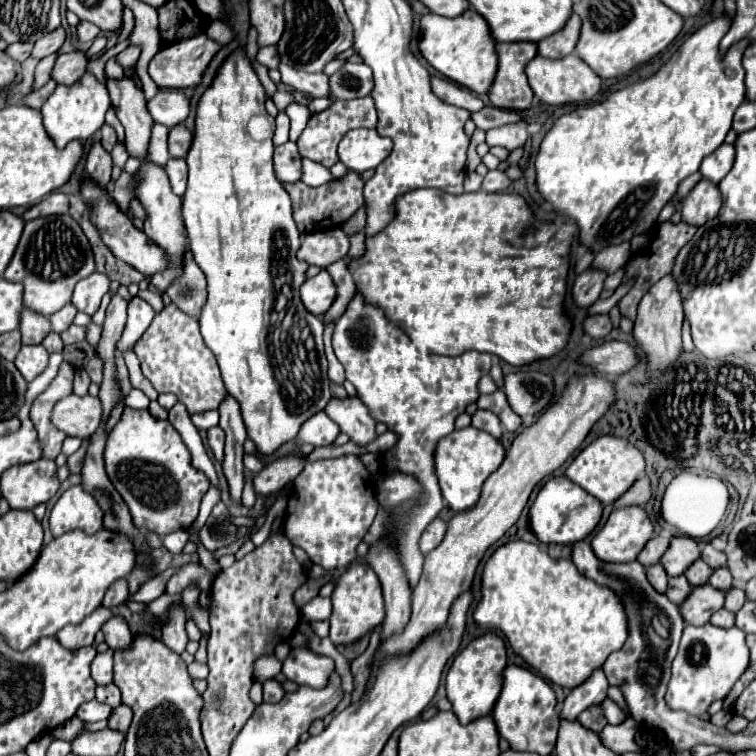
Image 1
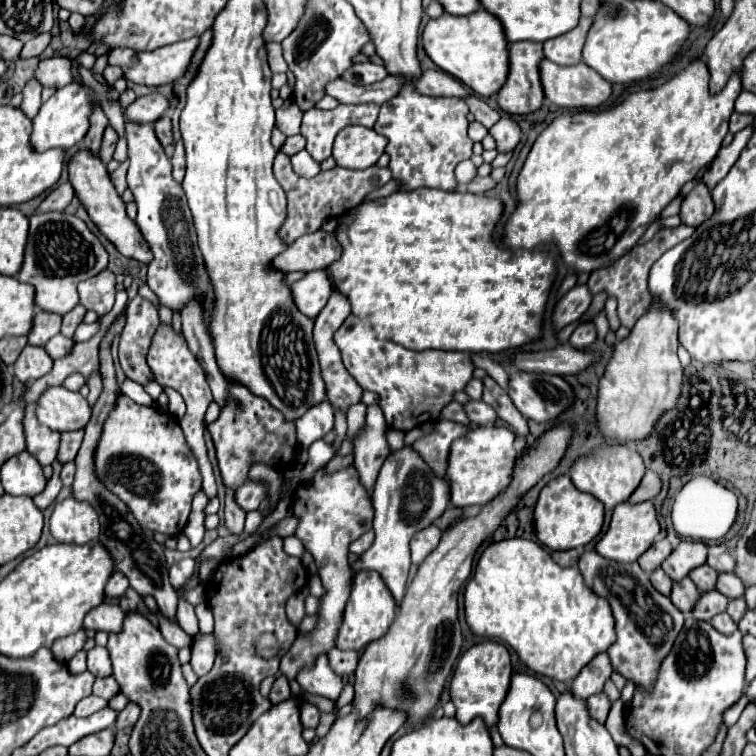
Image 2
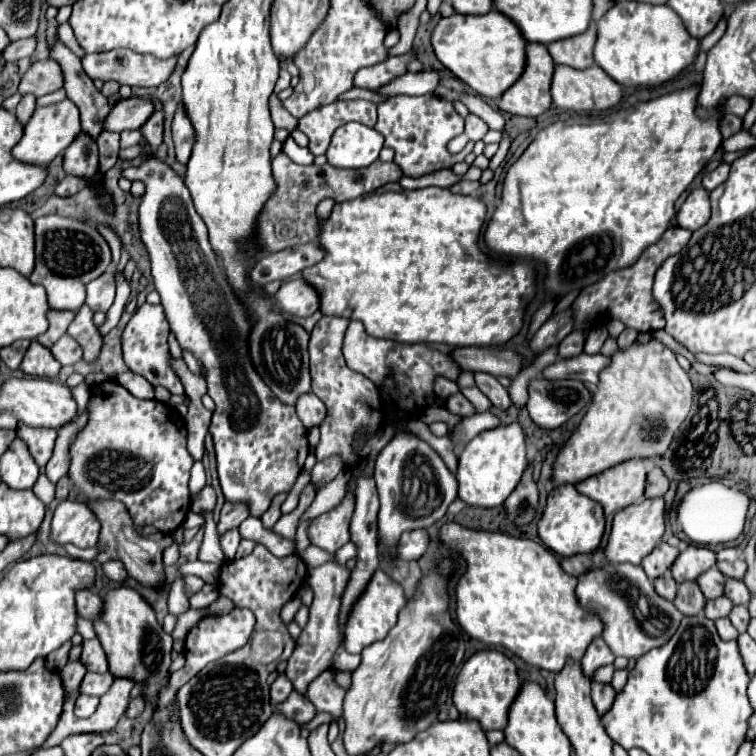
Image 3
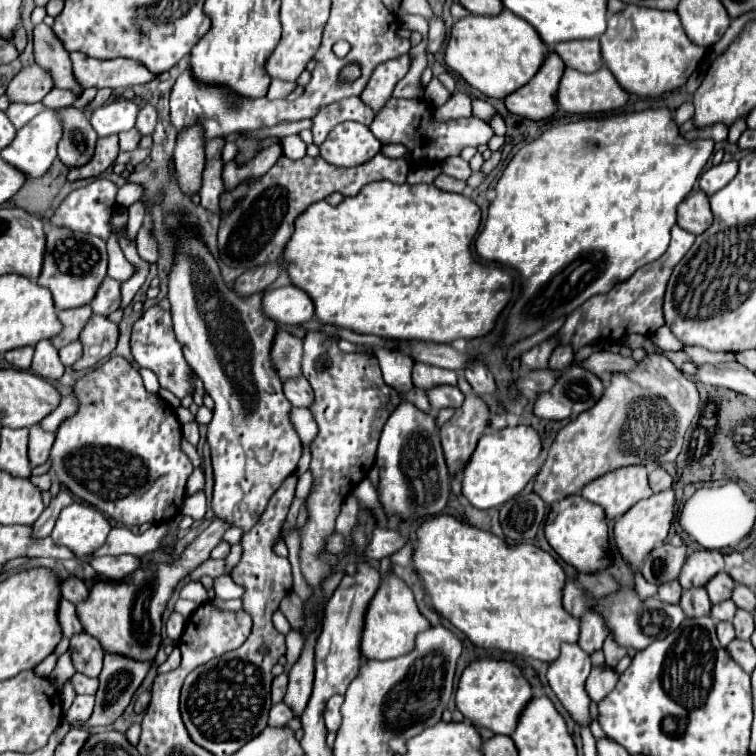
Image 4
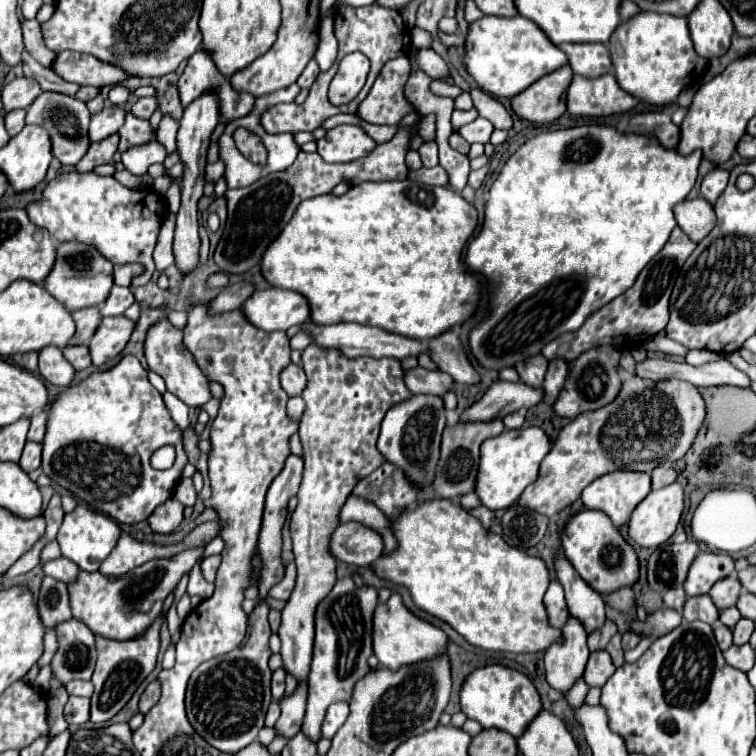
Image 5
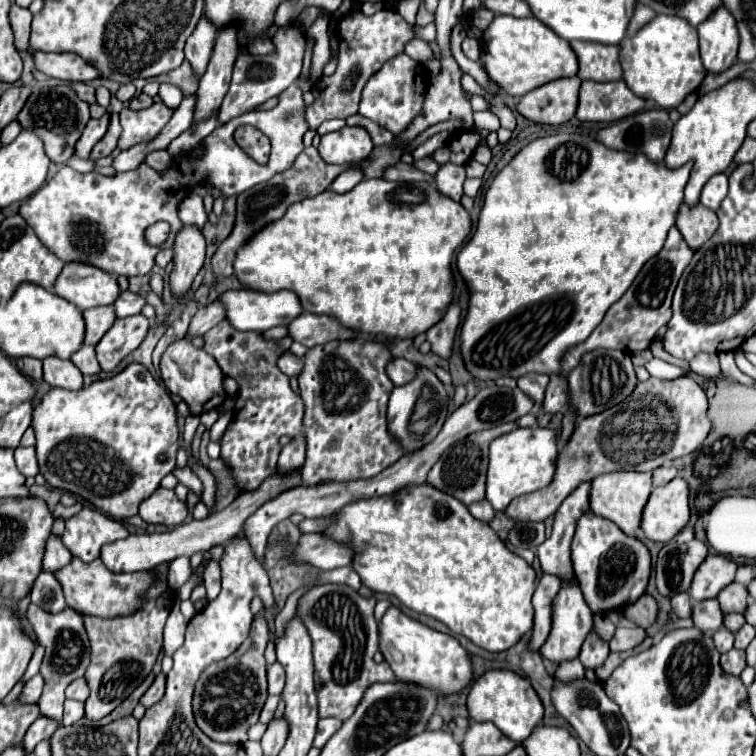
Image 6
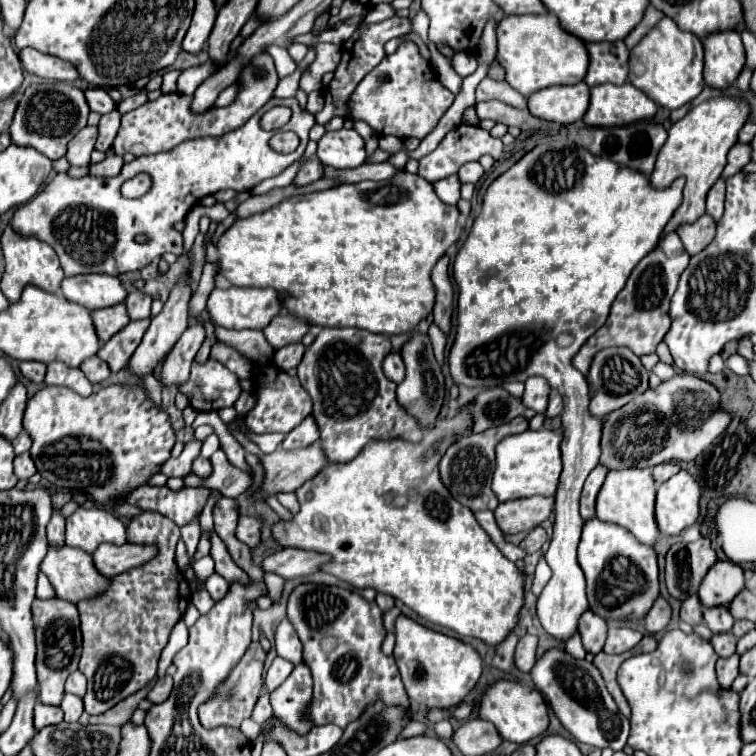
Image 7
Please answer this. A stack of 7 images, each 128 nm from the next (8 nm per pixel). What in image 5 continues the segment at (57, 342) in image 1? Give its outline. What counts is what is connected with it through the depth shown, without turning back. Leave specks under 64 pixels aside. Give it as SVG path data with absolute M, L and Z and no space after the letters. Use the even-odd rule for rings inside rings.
M66 346L62 352L64 352L66 360L74 366L74 370L86 370L92 366L88 346Z

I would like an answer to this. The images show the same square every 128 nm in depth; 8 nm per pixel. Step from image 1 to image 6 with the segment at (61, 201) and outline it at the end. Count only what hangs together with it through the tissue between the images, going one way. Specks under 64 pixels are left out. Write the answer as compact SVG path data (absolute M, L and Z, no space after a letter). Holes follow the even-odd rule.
M110 112L110 126L108 126L108 132L106 132L104 138L92 148L90 160L96 160L96 158L102 158L102 156L112 154L112 150L116 148L118 138L120 138L120 122L118 122L118 114L116 114L116 112Z

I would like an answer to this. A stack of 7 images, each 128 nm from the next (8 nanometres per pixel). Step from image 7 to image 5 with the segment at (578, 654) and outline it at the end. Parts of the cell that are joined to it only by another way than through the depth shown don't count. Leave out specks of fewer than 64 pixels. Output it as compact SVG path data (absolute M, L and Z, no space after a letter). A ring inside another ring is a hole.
M581 677L565 694L565 698L573 709L579 708L583 704L588 690L589 686L586 684L583 677Z

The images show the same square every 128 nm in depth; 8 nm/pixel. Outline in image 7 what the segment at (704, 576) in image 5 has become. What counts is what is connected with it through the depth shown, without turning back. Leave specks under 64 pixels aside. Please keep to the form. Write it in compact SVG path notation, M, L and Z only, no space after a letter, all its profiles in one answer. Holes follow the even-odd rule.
M718 560L702 580L698 596L702 606L714 608L714 606L728 606L732 598L736 598L742 590L744 590L742 566L728 560Z

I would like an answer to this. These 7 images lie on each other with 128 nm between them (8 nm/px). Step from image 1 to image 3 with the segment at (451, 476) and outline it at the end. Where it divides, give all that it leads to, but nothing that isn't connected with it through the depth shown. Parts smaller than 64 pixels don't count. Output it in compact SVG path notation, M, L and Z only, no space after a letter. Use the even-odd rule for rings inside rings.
M520 424L498 426L492 430L486 430L480 436L472 438L466 444L464 452L460 454L458 472L456 472L458 498L470 506L496 508L514 492L528 464L530 462L526 456L526 436Z

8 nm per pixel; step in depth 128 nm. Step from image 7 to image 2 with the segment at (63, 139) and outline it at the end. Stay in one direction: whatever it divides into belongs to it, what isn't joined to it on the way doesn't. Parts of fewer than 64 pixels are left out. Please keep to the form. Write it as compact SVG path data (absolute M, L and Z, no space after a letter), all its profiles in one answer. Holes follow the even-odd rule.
M82 148L70 158L68 174L70 174L70 182L72 182L74 190L76 190L76 196L82 200L84 208L88 210L90 218L100 228L100 232L118 248L120 254L124 254L128 258L136 258L136 260L148 264L152 260L152 252L146 250L146 242L144 242L138 226L126 216L124 202L118 196L114 184L110 182L110 174L108 174L104 162L98 160L96 156L92 156L92 152L88 152L86 148Z

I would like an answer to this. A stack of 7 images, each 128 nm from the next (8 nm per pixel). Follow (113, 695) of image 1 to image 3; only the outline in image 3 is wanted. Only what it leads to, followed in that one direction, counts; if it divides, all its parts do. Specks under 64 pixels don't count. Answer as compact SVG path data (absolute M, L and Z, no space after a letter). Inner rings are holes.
M86 672L86 676L80 682L80 692L88 696L102 696L112 684L112 674L96 674L96 672Z

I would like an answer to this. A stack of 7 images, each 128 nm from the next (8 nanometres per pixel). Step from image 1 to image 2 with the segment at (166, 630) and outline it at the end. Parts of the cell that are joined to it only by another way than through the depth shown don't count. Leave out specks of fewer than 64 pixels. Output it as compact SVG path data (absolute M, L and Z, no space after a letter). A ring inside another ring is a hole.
M124 318L118 320L118 324L114 324L106 338L102 340L100 344L100 372L102 372L102 382L104 382L104 390L98 398L98 402L94 404L92 408L92 420L86 424L86 436L84 436L84 442L80 446L80 452L74 460L76 464L76 476L74 476L74 484L72 484L72 496L80 502L88 502L92 504L92 508L96 508L98 516L100 516L100 524L102 524L102 532L100 532L100 544L104 544L104 548L108 548L108 554L112 556L114 564L116 564L116 570L120 570L128 580L130 580L130 586L142 594L142 596L152 596L156 602L158 602L158 608L162 610L162 614L172 620L176 616L176 602L178 602L178 596L176 596L176 590L174 586L170 584L168 580L168 564L166 564L166 556L164 556L164 546L158 544L152 536L146 536L142 532L142 528L136 524L136 518L132 516L132 512L128 512L128 506L118 498L114 496L112 492L108 492L100 482L98 478L94 476L94 464L92 464L92 452L96 448L96 442L100 438L100 432L102 432L102 424L108 416L108 412L112 410L116 398L120 396L120 388L118 388L118 382L116 382L116 376L114 376L114 364L112 364L112 356L110 356L110 342L116 334L122 332L122 326L124 326Z

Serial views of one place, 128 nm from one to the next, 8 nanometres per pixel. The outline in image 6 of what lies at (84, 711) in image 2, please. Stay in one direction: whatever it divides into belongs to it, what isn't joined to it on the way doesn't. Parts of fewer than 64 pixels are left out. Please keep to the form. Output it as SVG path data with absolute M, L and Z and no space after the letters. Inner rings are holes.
M66 700L64 702L64 718L62 718L64 726L76 724L82 716L84 716L84 702L78 702L78 700Z

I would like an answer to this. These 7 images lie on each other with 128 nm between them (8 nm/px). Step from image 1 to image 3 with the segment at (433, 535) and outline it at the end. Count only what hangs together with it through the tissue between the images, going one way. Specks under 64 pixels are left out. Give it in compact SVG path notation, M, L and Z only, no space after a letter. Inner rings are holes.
M412 530L400 536L400 544L396 544L396 558L398 560L418 560L428 548L428 534L426 530Z

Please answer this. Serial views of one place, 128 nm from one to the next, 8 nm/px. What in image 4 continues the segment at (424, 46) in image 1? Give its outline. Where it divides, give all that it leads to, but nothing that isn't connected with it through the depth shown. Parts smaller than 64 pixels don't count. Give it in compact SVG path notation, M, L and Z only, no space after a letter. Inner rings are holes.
M502 10L498 16L472 14L454 22L444 60L472 88L490 98L506 98L534 78L550 52L526 20L514 16L510 10Z

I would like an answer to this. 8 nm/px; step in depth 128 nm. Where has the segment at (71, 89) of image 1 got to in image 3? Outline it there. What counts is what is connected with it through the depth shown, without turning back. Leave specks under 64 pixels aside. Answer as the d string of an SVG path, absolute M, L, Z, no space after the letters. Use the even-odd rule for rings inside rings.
M66 98L58 104L36 108L30 122L24 126L24 136L12 148L12 156L24 164L48 166L76 138L76 132L80 132L80 116L78 116L78 108L72 100Z

